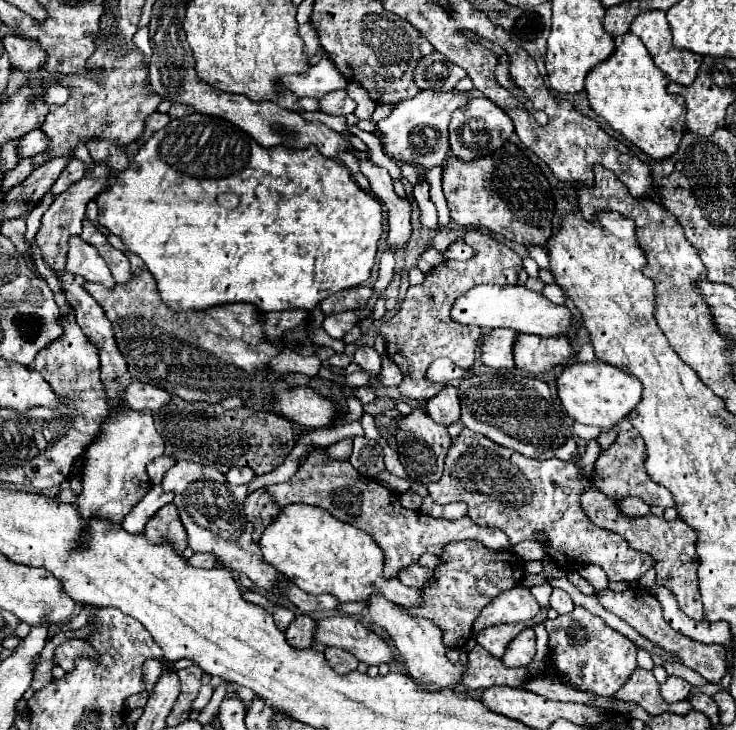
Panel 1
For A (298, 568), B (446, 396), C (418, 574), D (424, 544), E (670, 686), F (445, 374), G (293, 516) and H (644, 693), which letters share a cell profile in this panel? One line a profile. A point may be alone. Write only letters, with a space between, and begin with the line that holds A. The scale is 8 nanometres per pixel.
A G
B
C
D
E
F
H

